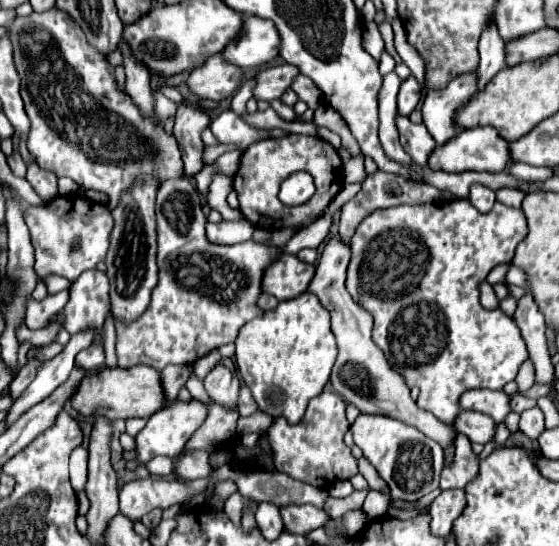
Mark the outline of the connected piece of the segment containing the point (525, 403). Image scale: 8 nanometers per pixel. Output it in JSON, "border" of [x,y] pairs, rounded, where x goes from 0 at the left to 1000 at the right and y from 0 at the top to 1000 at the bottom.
{"border":[[[928,718],[914,725],[914,751],[918,751],[918,755],[925,755],[925,758],[932,758],[932,755],[936,755],[936,751],[943,751],[943,747],[953,747],[957,740],[961,740],[961,733],[946,733],[946,729],[932,725]]]}

